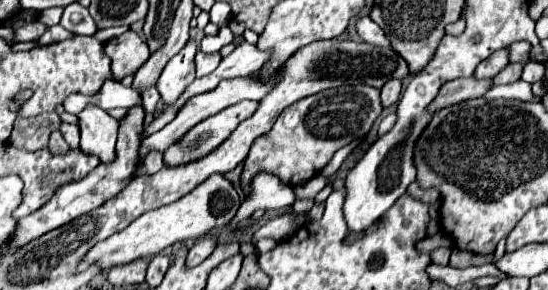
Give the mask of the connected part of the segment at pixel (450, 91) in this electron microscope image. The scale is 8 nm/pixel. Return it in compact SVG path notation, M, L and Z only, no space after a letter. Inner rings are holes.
M456 78L446 82L438 96L432 100L428 106L428 112L438 112L446 106L470 100L470 98L480 98L484 92L490 88L490 80L476 80L476 78Z

